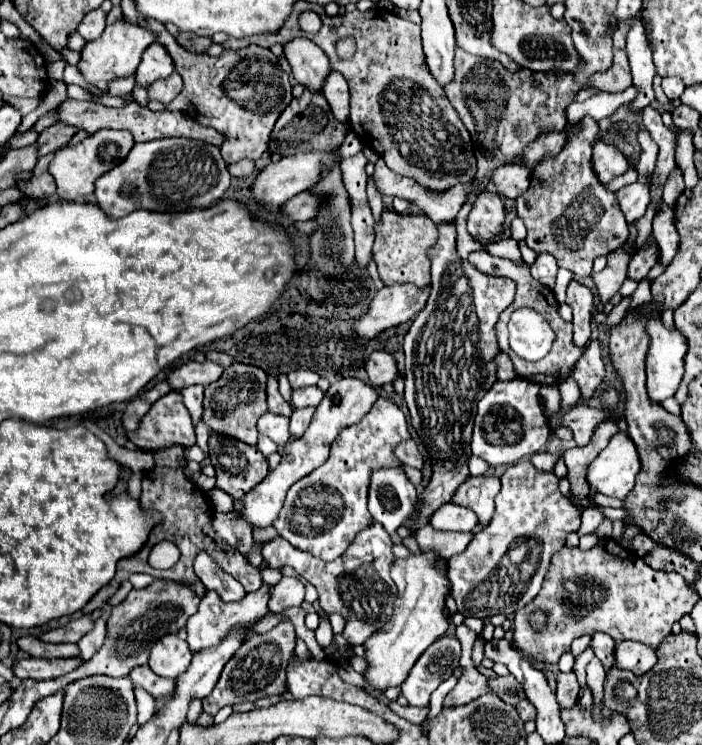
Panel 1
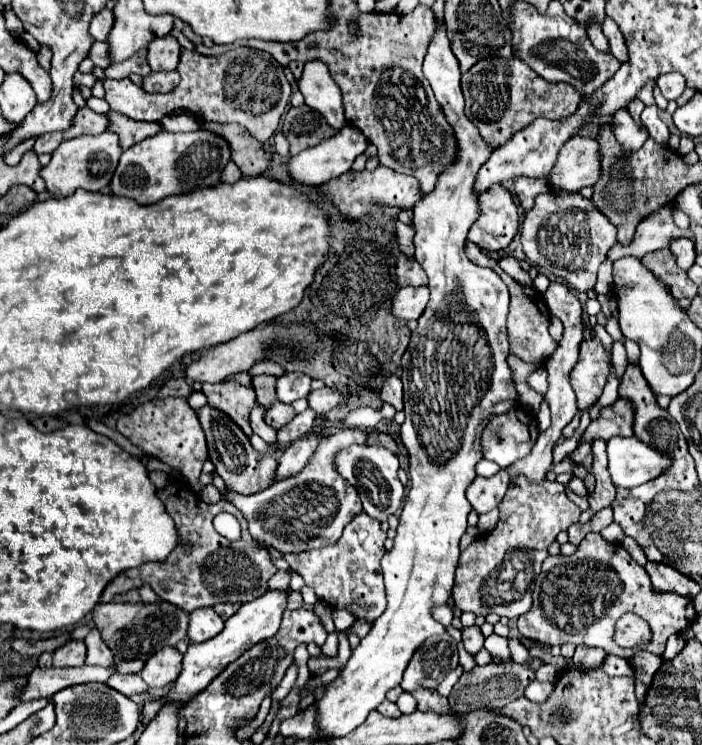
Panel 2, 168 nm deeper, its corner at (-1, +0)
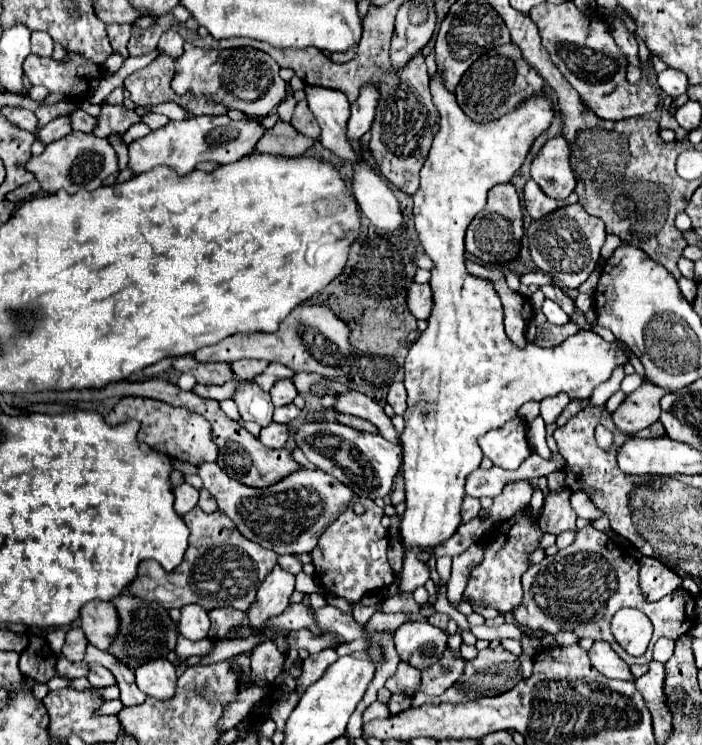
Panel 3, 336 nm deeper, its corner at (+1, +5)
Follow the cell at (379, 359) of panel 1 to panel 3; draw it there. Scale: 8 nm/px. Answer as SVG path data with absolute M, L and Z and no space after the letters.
M394 382L390 386L390 392L388 392L386 400L394 408L394 412L402 416L404 410L406 410L406 388L404 388L404 384L402 382Z

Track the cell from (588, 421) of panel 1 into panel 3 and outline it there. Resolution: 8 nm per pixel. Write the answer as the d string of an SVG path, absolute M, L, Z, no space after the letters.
M650 382L626 396L626 400L612 414L616 428L628 436L638 434L660 418L660 398L668 390L662 390Z

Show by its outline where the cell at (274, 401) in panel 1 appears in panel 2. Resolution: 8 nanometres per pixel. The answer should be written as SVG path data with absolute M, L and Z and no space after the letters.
M256 375L256 377L252 377L252 385L254 385L254 391L256 391L258 403L270 407L276 401L276 393L274 393L276 377L272 377L272 375Z

